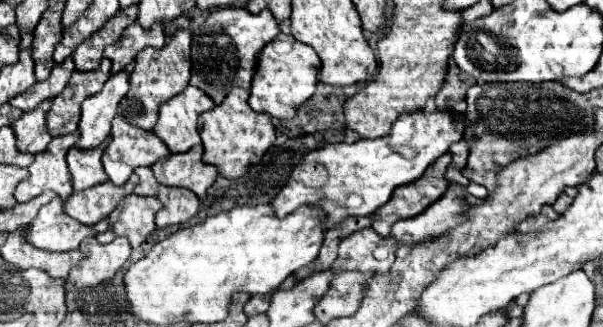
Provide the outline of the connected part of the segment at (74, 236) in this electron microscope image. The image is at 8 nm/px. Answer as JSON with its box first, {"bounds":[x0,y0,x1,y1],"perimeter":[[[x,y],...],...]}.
{"bounds":[26,197,108,251],"perimeter":[[[60,197],[50,201],[28,225],[26,237],[34,247],[48,251],[72,251],[78,249],[82,239],[94,237],[108,229],[108,219],[100,221],[100,225],[80,225],[76,219],[64,213],[62,205],[64,203]]]}

